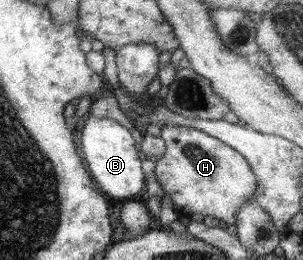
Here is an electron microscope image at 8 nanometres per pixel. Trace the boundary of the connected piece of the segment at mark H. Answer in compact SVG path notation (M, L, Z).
M167 124L160 129L159 137L165 147L163 155L155 162L154 176L155 180L160 183L164 194L170 198L175 213L212 216L212 218L217 218L223 226L226 225L228 229L232 230L236 222L234 218L236 211L252 199L257 186L246 159L229 146L222 144L217 138L212 138L210 135L188 126Z

